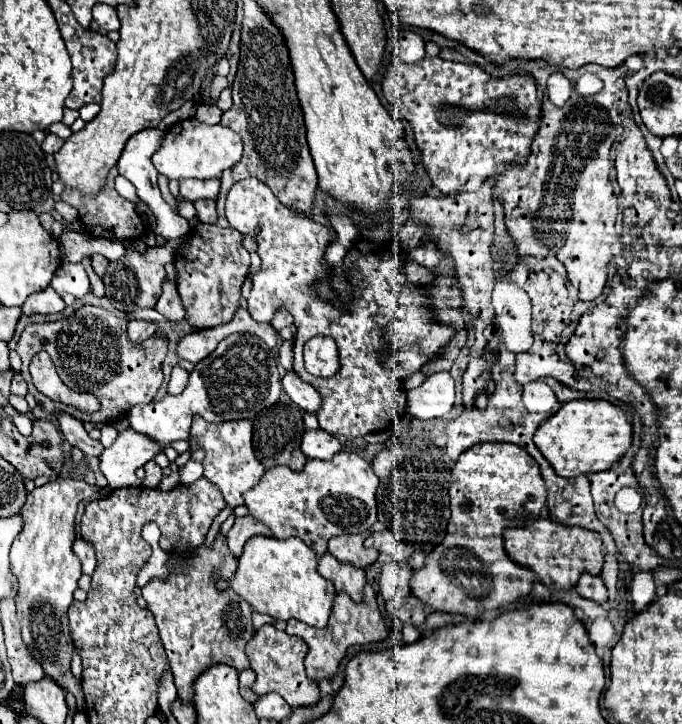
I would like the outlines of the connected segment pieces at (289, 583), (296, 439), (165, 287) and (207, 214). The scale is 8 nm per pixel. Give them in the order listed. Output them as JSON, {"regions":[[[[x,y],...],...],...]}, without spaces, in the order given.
{"regions":[[[[254,536],[246,542],[242,556],[238,558],[238,568],[232,580],[220,582],[218,590],[234,590],[242,600],[246,600],[254,612],[268,614],[274,620],[296,618],[314,628],[326,628],[332,610],[334,588],[330,580],[324,580],[316,572],[318,556],[296,538],[266,538]]],[[[274,404],[272,408],[264,410],[256,420],[254,420],[254,452],[256,458],[264,464],[264,468],[272,468],[272,466],[290,466],[294,470],[302,470],[306,464],[306,456],[300,450],[300,440],[302,440],[302,432],[304,432],[304,422],[302,422],[302,412],[296,410],[294,404]]],[[[164,278],[164,282],[162,282],[162,294],[160,294],[154,310],[160,312],[170,322],[184,320],[184,308],[182,308],[182,300],[176,292],[176,284],[170,282],[168,278]]],[[[196,200],[194,206],[196,206],[196,216],[200,222],[206,222],[206,224],[216,222],[216,202],[214,200]]]]}

